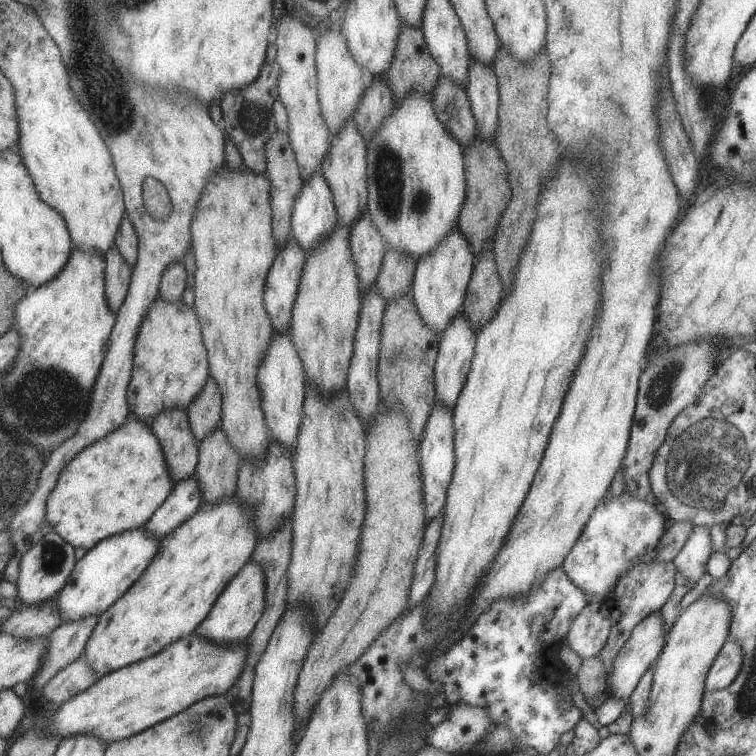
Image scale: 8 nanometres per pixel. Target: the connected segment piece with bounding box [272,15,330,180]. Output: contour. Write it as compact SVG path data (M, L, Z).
M283 16L281 22L273 25L272 40L276 48L276 61L279 66L278 99L286 110L288 138L295 154L302 180L321 166L325 152L329 150L329 128L321 116L317 100L317 77L315 64L316 33L311 32L301 20Z

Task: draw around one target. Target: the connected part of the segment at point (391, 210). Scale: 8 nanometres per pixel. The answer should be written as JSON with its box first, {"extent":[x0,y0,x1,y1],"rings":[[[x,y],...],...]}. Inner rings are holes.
{"extent":[365,92,465,260],"rings":[[[407,92],[405,98],[394,100],[393,108],[377,132],[366,143],[365,162],[367,173],[367,214],[373,220],[377,232],[385,240],[388,248],[399,254],[409,254],[415,260],[437,248],[445,234],[457,225],[457,216],[465,200],[465,165],[462,147],[445,130],[441,120],[437,120],[431,104],[432,94],[427,92]]]}

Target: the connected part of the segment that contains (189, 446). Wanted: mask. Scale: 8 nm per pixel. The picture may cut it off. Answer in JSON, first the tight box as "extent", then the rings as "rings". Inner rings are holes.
{"extent":[149,408,198,482],"rings":[[[169,408],[157,412],[149,425],[161,444],[171,480],[178,482],[193,476],[198,461],[198,443],[189,428],[186,410]]]}

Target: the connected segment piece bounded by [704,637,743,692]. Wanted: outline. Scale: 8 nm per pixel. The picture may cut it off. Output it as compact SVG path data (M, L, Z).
M728 638L719 649L715 660L711 663L711 668L706 674L704 682L705 691L713 692L725 688L737 676L743 664L741 648L739 644Z

